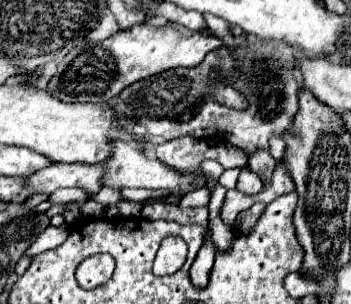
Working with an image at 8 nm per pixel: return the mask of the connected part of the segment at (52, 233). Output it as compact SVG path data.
M49 225L49 227L31 243L31 247L29 247L23 255L25 255L25 257L35 257L35 255L39 255L39 253L43 253L43 251L55 249L55 247L59 247L59 245L67 239L67 235L69 235L69 227L67 227L67 225L61 225L61 227Z

